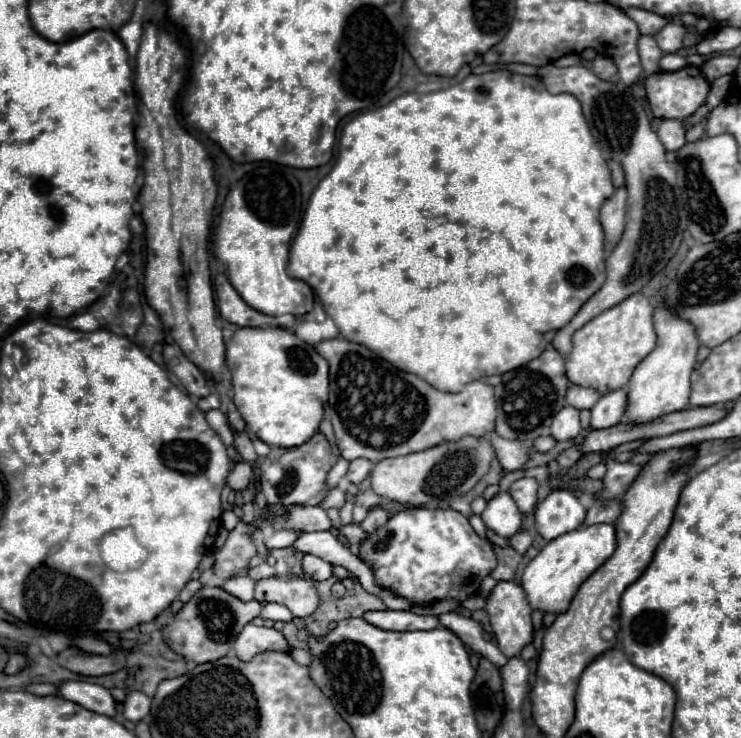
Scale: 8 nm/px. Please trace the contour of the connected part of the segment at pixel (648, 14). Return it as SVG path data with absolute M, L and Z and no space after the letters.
M632 7L632 9L626 9L626 15L636 21L642 35L656 35L668 23L666 17L652 13L652 11L646 11L646 9L634 9Z

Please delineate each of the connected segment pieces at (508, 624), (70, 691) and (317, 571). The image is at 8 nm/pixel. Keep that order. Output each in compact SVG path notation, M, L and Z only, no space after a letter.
M500 581L486 601L486 613L498 639L498 647L506 657L518 657L520 651L532 643L532 609L520 585Z
M64 681L58 685L56 695L66 701L78 703L88 711L100 713L100 715L114 717L114 713L116 713L116 703L114 703L110 691L104 689L102 685L84 683L84 681Z
M304 555L302 569L304 569L304 575L312 581L326 581L332 575L332 565L322 561L316 555Z

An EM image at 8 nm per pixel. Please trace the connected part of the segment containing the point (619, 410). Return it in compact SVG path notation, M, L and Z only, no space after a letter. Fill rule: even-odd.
M626 389L612 391L608 395L602 395L600 401L590 409L590 427L592 429L606 429L614 427L622 421L626 409Z

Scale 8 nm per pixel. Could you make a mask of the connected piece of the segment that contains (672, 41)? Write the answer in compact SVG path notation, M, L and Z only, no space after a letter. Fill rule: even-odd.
M670 21L658 35L658 47L664 53L678 53L680 49L684 49L684 35L686 35L686 27L680 21Z

